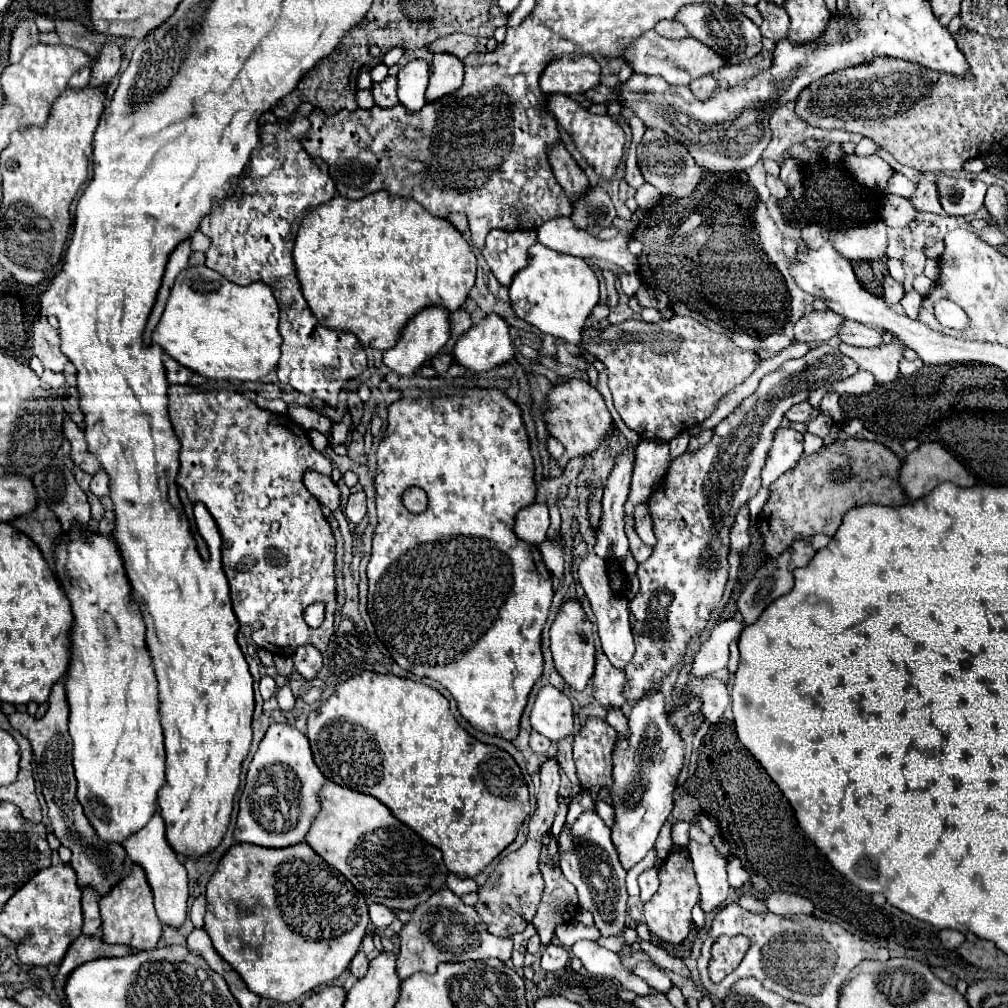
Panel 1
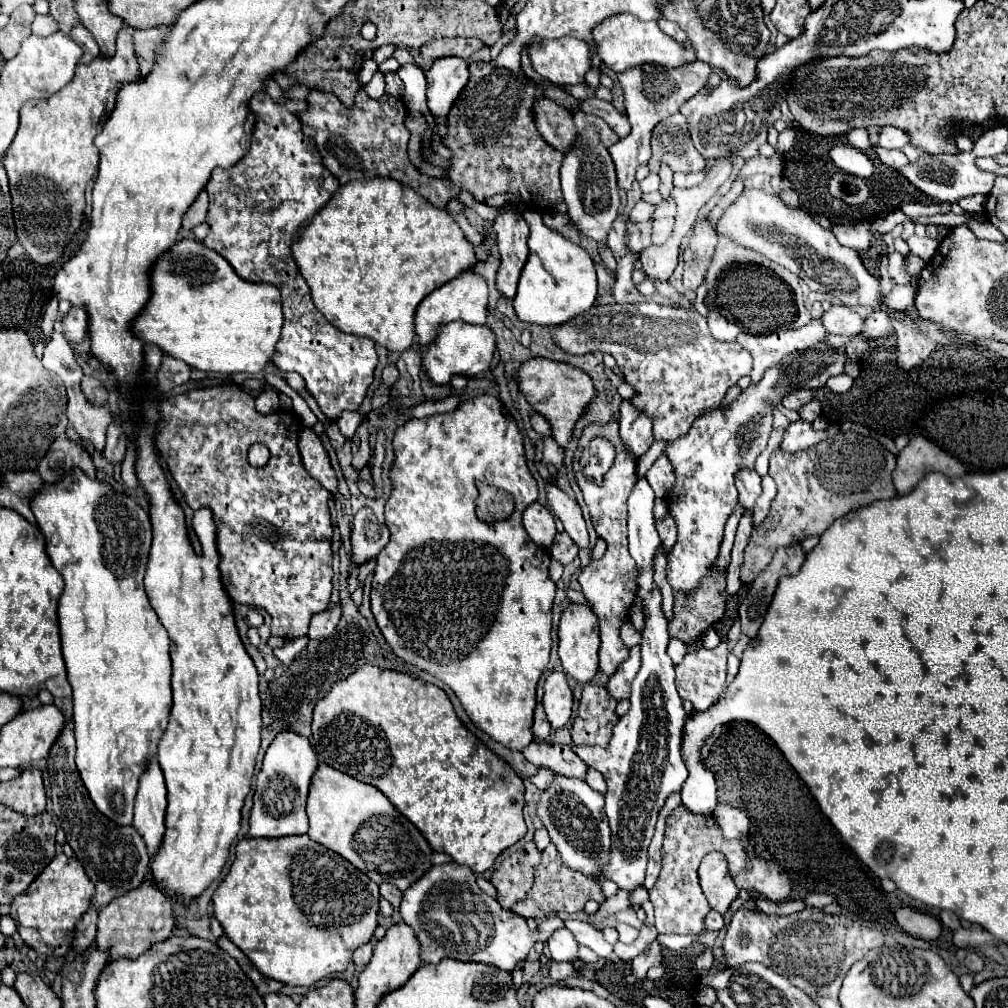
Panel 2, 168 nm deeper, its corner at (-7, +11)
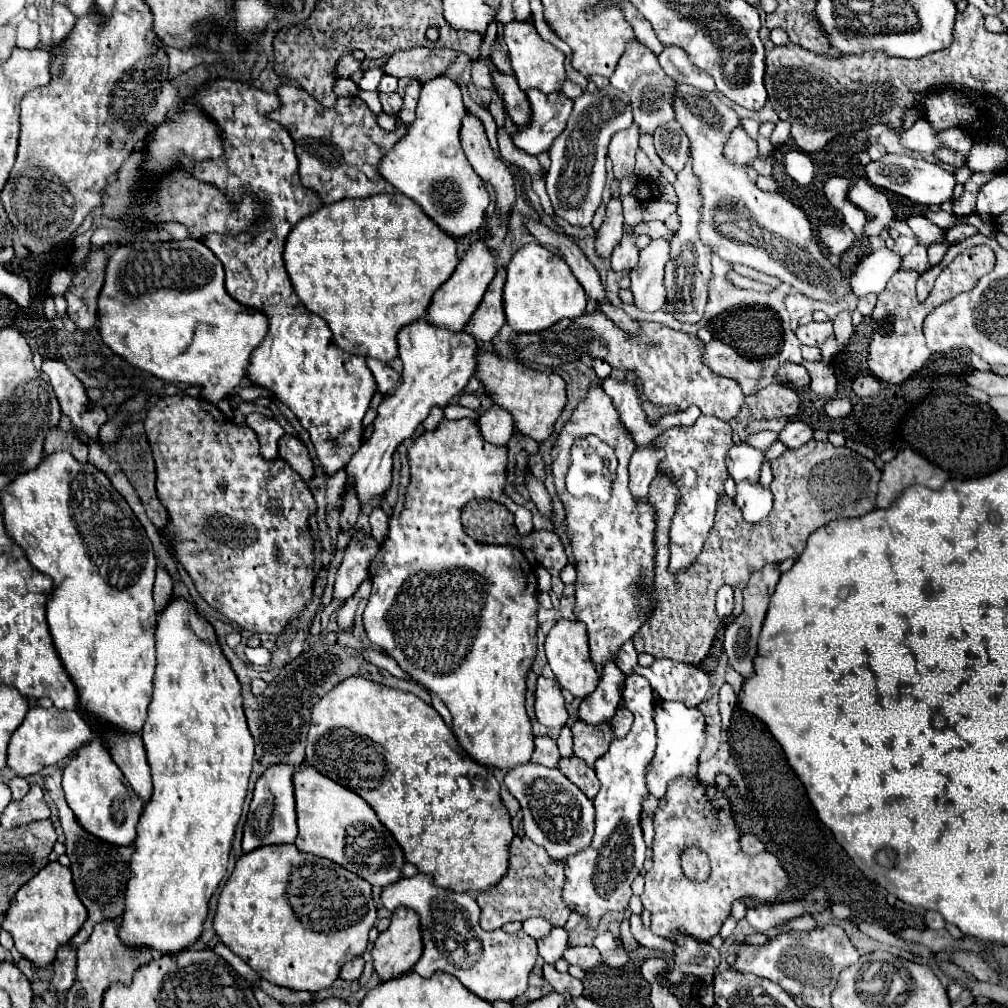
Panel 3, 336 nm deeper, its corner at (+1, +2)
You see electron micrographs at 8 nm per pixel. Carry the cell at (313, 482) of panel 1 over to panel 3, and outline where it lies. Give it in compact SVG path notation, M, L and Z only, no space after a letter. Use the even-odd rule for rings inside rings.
M284 434L278 440L278 454L284 462L288 462L304 480L310 480L314 476L314 468L312 468L312 460L308 456L306 446L300 442L298 436L292 434Z

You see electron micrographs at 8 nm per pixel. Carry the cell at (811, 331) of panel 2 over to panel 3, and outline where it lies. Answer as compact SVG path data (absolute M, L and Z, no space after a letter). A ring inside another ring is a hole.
M720 340L708 342L704 346L702 358L704 358L704 364L712 368L712 372L736 380L746 396L754 394L754 388L762 370L762 364L758 360L748 360L738 356L728 344Z

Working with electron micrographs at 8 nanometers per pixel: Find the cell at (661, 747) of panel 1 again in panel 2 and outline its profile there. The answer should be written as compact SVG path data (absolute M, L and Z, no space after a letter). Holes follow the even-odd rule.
M638 479L628 497L628 549L638 567L638 591L636 595L644 601L646 627L642 629L642 667L632 681L630 711L620 717L614 727L614 735L606 749L602 747L574 747L574 753L592 769L600 771L606 779L608 791L606 815L612 829L610 865L602 871L608 879L618 883L620 889L636 889L644 883L648 845L654 835L656 819L664 801L672 793L680 793L688 777L688 767L682 757L684 727L688 713L684 711L682 699L674 687L674 663L666 653L668 647L668 621L662 613L662 597L652 581L652 557L660 545L660 537L654 527L654 491L646 479Z

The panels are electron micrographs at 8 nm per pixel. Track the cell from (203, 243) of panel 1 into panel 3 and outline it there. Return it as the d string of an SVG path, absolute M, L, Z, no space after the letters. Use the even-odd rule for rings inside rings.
M168 222L168 224L164 224L164 228L172 234L172 238L174 238L174 240L184 240L184 238L188 238L188 236L190 236L190 234L188 234L188 228L186 228L184 224Z

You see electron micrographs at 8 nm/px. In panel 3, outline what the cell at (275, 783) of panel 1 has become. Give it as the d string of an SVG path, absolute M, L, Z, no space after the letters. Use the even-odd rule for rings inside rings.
M288 764L270 766L256 782L254 798L248 810L248 820L244 824L244 838L242 850L252 852L260 846L268 844L290 844L294 842L298 828L296 828L296 812L294 812L294 788L292 788L292 772L294 768Z

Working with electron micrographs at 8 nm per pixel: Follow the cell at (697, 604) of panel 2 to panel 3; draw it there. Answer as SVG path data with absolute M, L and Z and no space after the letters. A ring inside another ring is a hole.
M810 440L808 444L804 444L798 450L786 450L780 458L776 458L772 462L772 492L774 492L774 508L770 512L768 518L760 520L758 524L748 524L744 522L741 510L735 504L732 498L728 498L726 494L720 494L720 506L716 508L716 520L714 520L714 528L708 534L708 540L704 544L704 550L698 554L696 562L688 568L682 570L680 574L670 574L668 570L670 558L670 520L672 514L676 512L676 502L680 500L680 492L676 490L676 484L672 482L672 478L668 478L668 474L656 474L656 478L652 480L650 486L650 504L656 508L658 514L658 528L656 528L656 596L658 596L658 608L654 612L652 618L648 618L646 624L640 626L640 630L632 636L634 648L638 654L648 652L654 658L670 658L676 662L688 664L700 664L712 646L712 640L716 636L718 630L718 616L716 616L716 592L720 586L728 584L732 586L734 593L734 608L733 615L739 616L743 610L743 595L742 590L748 584L752 572L764 568L766 564L780 564L786 558L796 558L802 554L808 536L834 522L840 518L854 518L854 516L862 516L870 510L874 510L876 506L876 490L878 490L878 480L880 480L880 470L874 466L872 460L860 456L858 452L850 450L848 446L836 448L830 442L816 442Z

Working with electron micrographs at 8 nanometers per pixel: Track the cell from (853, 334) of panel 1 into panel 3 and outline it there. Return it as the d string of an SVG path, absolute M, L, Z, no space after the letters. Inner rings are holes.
M810 322L806 326L798 326L794 334L806 346L820 346L828 336L834 334L834 328L832 328L832 322L822 322L822 324Z

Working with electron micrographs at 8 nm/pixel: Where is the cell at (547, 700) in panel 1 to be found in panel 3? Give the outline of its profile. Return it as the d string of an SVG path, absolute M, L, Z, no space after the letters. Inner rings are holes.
M538 678L536 684L536 702L534 702L536 718L546 728L562 728L568 720L568 712L564 706L564 696L560 684L554 678Z

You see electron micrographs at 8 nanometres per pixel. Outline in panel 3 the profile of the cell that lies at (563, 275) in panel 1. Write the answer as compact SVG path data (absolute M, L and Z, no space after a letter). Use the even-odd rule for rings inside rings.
M538 242L524 244L506 266L506 284L504 284L504 314L506 322L514 332L540 332L550 328L562 318L578 318L586 312L586 294L568 268L568 264L546 250Z

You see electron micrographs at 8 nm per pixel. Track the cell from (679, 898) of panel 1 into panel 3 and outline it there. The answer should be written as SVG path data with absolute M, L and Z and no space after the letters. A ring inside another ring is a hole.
M688 778L672 780L654 812L654 830L654 866L644 874L646 886L640 900L644 908L650 910L650 928L658 936L668 938L674 930L680 930L694 938L710 940L730 916L732 902L740 898L774 902L788 884L788 876L776 856L770 852L758 856L742 852L740 830L732 818L732 802L714 786L690 782ZM690 844L706 850L710 858L712 872L706 882L692 882L680 870L680 852Z

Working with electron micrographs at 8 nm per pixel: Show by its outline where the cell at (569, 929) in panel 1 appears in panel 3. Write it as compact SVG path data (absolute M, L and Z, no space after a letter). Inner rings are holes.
M416 874L412 878L400 878L400 882L394 882L392 886L384 886L380 898L390 912L398 906L408 906L420 914L424 952L420 960L412 966L416 974L428 978L436 970L442 970L456 976L464 988L468 988L478 998L484 998L486 1002L512 1002L526 992L528 976L538 956L536 940L522 930L514 934L506 934L502 930L482 930L478 922L480 908L476 900L472 900L468 894L438 888L432 884L430 876Z

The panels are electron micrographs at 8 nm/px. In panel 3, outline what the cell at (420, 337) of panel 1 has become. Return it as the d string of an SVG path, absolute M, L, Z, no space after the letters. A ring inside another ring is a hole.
M482 240L470 244L470 248L466 250L466 254L460 258L454 274L434 292L432 304L428 306L426 318L442 328L448 330L464 330L464 326L468 324L468 318L474 314L474 310L478 308L488 284L492 282L492 278L496 276L496 256L492 252L492 248L488 244L484 244Z

